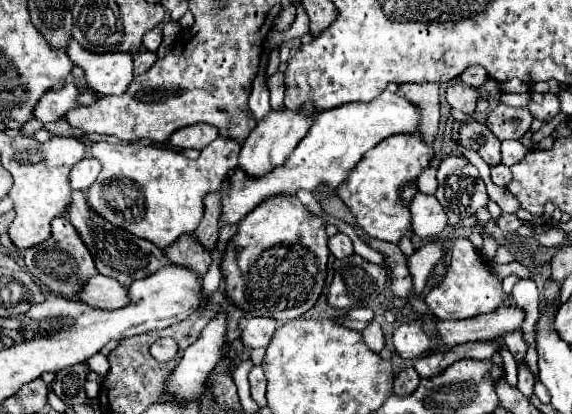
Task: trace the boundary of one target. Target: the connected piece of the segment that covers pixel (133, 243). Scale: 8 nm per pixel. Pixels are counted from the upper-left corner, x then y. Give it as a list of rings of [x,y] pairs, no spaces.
[[[73,192],[73,200],[69,206],[67,218],[79,232],[85,246],[89,248],[89,252],[97,264],[97,270],[103,276],[115,278],[125,288],[129,288],[129,284],[135,280],[151,276],[153,272],[157,272],[159,268],[163,268],[169,262],[165,258],[163,250],[157,250],[155,244],[141,240],[137,236],[129,236],[129,232],[121,232],[121,228],[113,228],[113,224],[105,224],[103,220],[97,220],[97,216],[93,216],[93,212],[89,212],[89,204],[85,204],[83,192]]]

